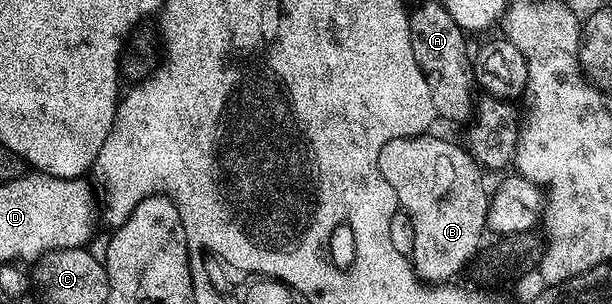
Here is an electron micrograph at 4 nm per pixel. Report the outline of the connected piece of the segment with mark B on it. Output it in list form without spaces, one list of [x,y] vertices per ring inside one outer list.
[[[431,136],[389,139],[389,143],[379,149],[379,176],[385,184],[393,187],[400,210],[407,213],[412,220],[414,244],[410,258],[415,272],[424,282],[447,283],[455,279],[459,272],[464,272],[472,257],[481,248],[483,233],[488,232],[489,189],[483,186],[484,170],[462,144],[454,145],[443,137]]]

